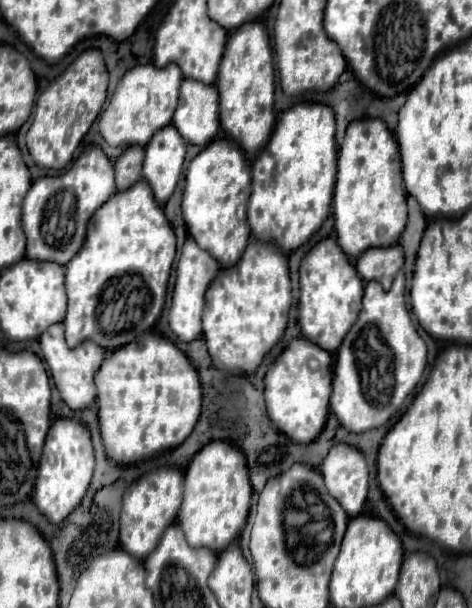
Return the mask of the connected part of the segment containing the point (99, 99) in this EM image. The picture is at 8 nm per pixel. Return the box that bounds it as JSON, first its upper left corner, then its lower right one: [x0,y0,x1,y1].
[26,50,108,170]

